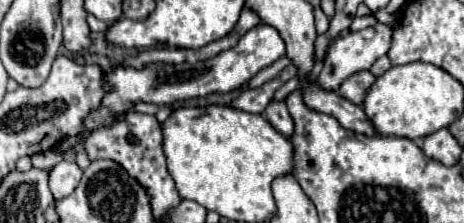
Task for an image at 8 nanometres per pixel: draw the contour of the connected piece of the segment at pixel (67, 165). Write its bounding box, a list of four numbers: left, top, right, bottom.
[49,161,81,201]

